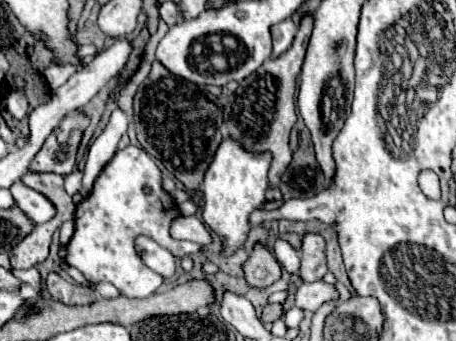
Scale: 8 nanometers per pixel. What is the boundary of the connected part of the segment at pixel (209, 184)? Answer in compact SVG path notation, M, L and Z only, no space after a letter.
M225 137L213 155L213 161L209 163L201 189L205 195L203 205L203 221L205 225L221 237L225 243L225 255L239 249L249 233L249 213L253 213L257 207L265 203L265 191L267 191L267 171L271 163L271 153L255 153L249 149L243 149L243 145L231 137Z

